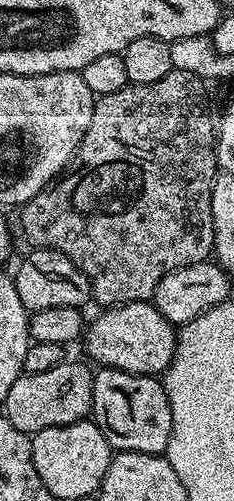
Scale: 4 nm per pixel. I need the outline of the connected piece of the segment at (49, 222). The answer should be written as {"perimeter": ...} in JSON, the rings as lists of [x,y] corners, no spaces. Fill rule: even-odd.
{"perimeter":[[[172,67],[169,75],[157,79],[157,83],[127,84],[113,95],[98,98],[93,107],[93,119],[89,119],[89,131],[81,139],[69,168],[54,183],[47,186],[33,199],[26,201],[18,210],[19,225],[23,233],[37,249],[56,249],[87,276],[91,284],[91,296],[99,307],[127,305],[130,301],[146,301],[154,298],[157,283],[169,271],[201,263],[212,256],[215,248],[215,224],[213,223],[213,203],[211,192],[215,186],[217,172],[217,121],[211,118],[211,101],[207,98],[208,82],[193,71],[181,71]]]}

